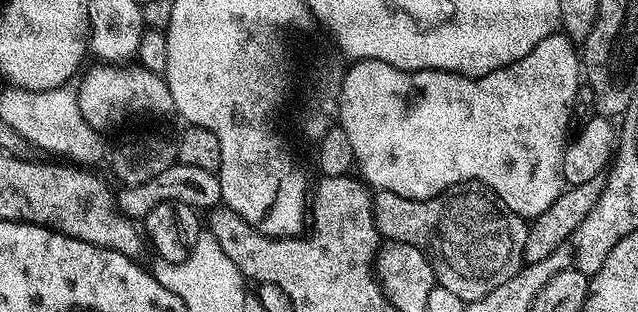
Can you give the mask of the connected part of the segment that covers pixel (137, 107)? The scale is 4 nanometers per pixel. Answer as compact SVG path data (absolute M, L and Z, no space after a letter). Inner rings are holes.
M138 66L97 67L88 67L82 73L83 81L77 84L77 106L81 106L81 118L85 118L89 126L104 130L117 123L126 112L144 112L147 116L167 116L175 112L173 94L169 94L169 86L163 76Z

